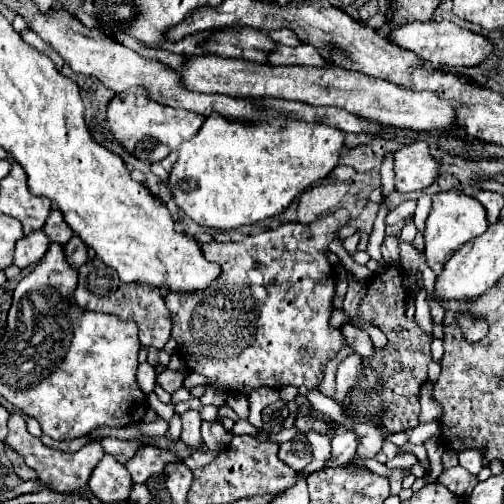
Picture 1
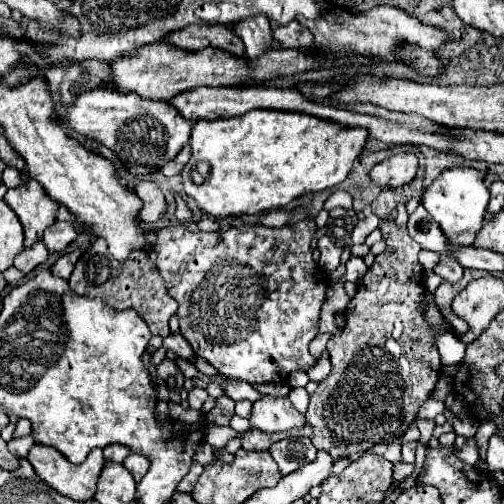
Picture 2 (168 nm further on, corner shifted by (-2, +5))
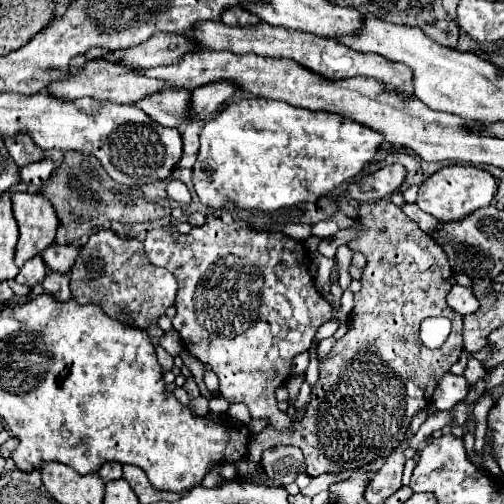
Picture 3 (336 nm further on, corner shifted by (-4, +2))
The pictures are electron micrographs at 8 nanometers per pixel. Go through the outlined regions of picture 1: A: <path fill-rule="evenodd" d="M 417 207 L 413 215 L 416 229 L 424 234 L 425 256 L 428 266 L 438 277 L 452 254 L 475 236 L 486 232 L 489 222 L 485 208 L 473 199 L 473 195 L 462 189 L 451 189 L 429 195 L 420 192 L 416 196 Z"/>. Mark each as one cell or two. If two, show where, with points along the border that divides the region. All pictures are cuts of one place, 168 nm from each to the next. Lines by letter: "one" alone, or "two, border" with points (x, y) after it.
A: two, border (432, 195), (430, 209), (424, 221), (424, 232)

